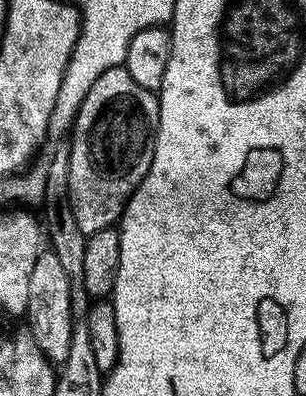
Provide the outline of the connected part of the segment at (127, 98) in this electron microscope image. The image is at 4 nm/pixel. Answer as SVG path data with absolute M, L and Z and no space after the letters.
M127 69L105 71L89 87L69 133L69 203L83 233L112 228L122 218L127 200L149 171L158 130L158 96L137 87Z

